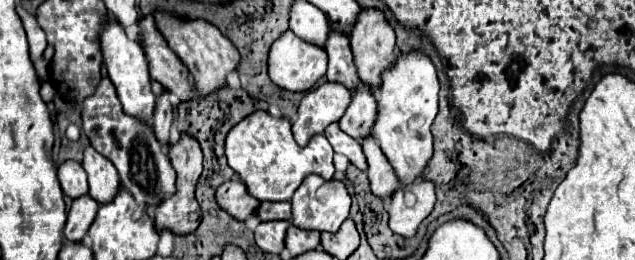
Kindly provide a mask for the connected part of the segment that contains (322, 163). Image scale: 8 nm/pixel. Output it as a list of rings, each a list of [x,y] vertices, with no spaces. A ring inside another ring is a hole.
[[[255,110],[251,116],[245,116],[229,134],[227,134],[227,140],[225,140],[225,156],[227,156],[227,162],[229,166],[241,176],[241,180],[245,182],[247,190],[251,196],[255,196],[257,200],[271,200],[271,202],[277,202],[277,200],[291,200],[293,192],[299,188],[299,184],[303,182],[305,176],[309,174],[319,174],[323,180],[331,180],[333,178],[333,148],[331,144],[325,140],[325,136],[313,136],[309,140],[307,146],[299,146],[295,140],[293,140],[293,134],[291,134],[291,124],[289,120],[285,118],[275,118],[271,116],[269,112],[265,110]]]

